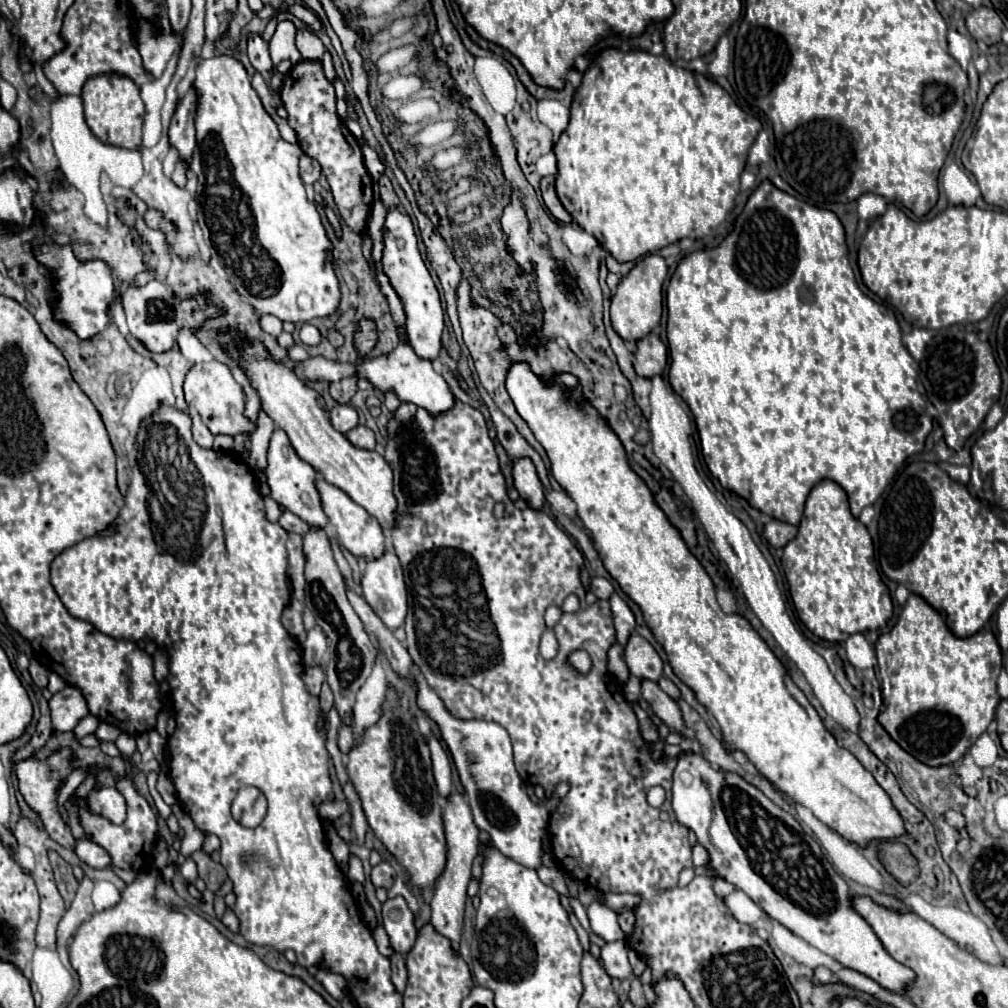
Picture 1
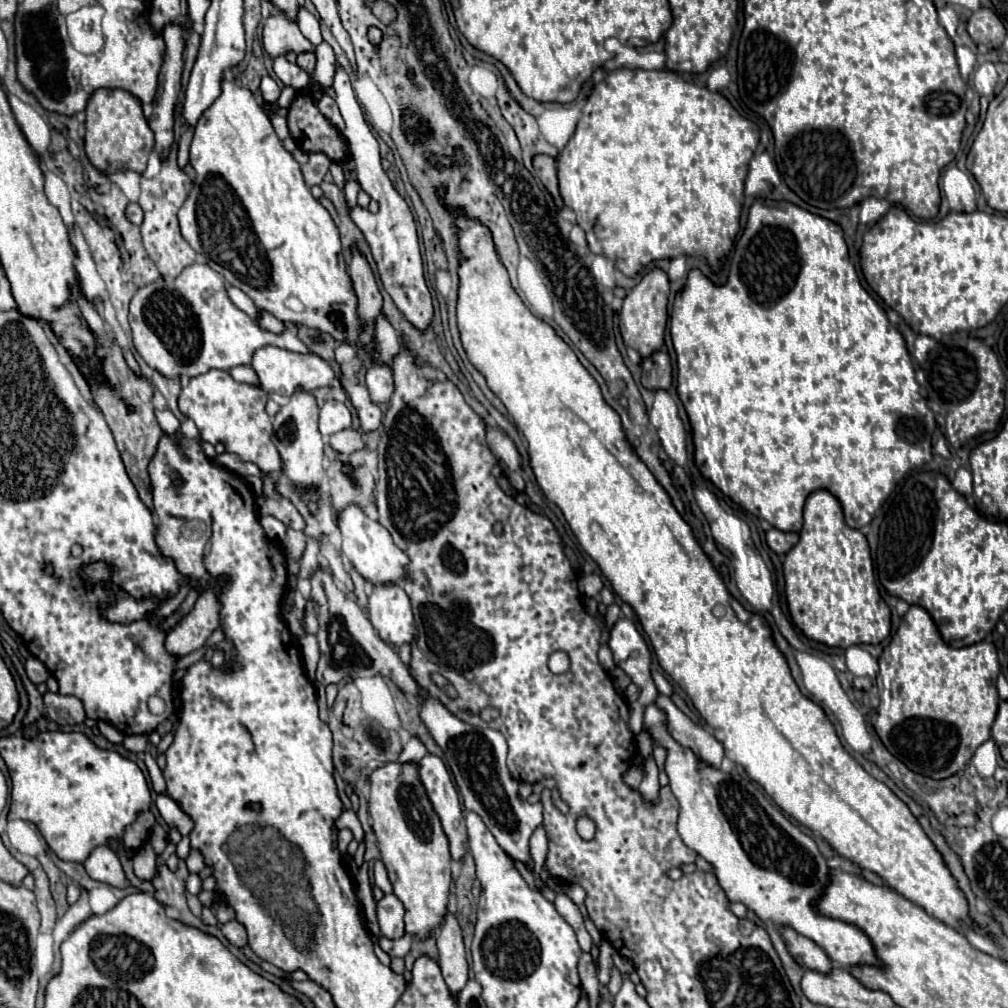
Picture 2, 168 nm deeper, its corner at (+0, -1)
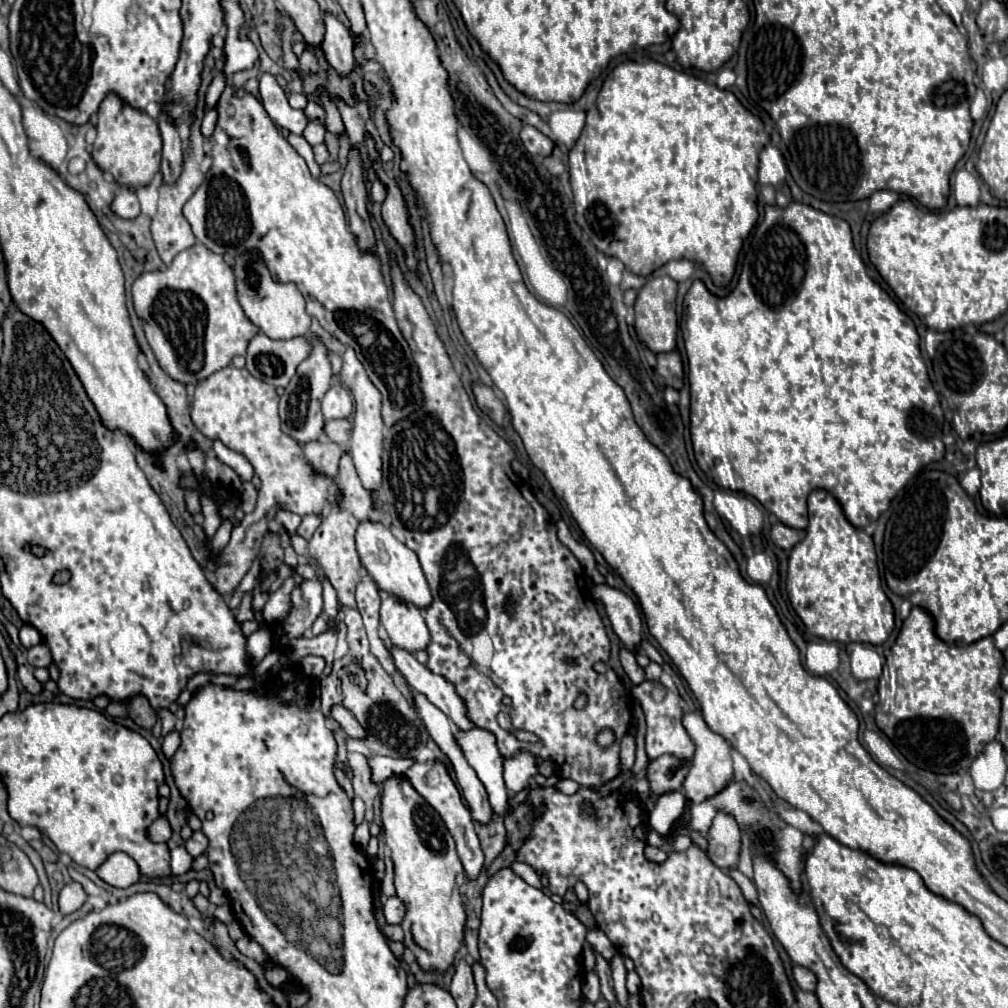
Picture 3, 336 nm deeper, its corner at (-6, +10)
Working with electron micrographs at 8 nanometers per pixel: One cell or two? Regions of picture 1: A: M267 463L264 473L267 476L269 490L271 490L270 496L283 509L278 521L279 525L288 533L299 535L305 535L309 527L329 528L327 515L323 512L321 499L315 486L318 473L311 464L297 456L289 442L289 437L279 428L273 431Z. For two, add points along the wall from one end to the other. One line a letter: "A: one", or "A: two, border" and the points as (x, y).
A: two, border (283, 510), (288, 509), (295, 513), (310, 526)

